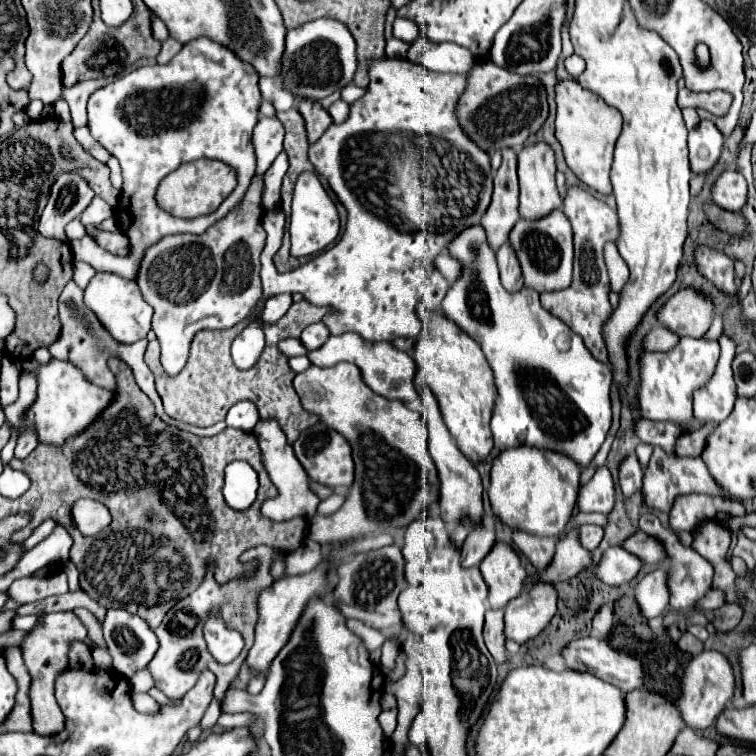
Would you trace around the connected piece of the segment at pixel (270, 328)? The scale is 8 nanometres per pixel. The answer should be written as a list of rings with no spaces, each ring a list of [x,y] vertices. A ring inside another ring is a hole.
[[[302,300],[302,302],[294,302],[290,306],[290,310],[276,324],[264,324],[266,346],[264,346],[260,360],[250,370],[238,370],[232,362],[232,356],[230,356],[230,344],[236,338],[236,334],[246,326],[244,322],[232,326],[230,330],[202,330],[202,332],[198,332],[192,340],[190,358],[188,358],[184,370],[176,376],[170,376],[162,370],[160,346],[156,340],[150,342],[147,345],[144,360],[158,380],[158,394],[164,400],[166,414],[170,418],[178,418],[180,422],[188,422],[194,426],[212,426],[212,424],[226,418],[226,412],[232,404],[236,404],[240,400],[252,400],[260,412],[260,418],[276,418],[280,422],[280,428],[284,430],[288,442],[292,444],[298,438],[298,434],[302,430],[310,428],[312,424],[316,424],[318,418],[314,414],[308,414],[300,406],[298,394],[294,392],[294,386],[292,386],[294,372],[288,366],[288,358],[278,354],[276,344],[282,338],[298,338],[300,332],[308,324],[320,322],[327,311],[328,313],[332,312],[332,308],[328,307],[327,310],[327,307],[314,306],[306,300]]]

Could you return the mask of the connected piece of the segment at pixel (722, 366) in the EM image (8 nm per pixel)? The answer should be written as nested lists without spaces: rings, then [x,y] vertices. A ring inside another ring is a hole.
[[[720,336],[718,342],[722,348],[722,354],[718,360],[716,372],[712,380],[708,380],[708,384],[700,386],[693,394],[694,417],[702,426],[724,422],[734,410],[734,402],[738,398],[734,374],[730,368],[736,346],[728,336]]]

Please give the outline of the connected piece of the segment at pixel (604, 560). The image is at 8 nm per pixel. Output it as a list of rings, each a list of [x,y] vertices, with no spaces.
[[[614,546],[602,554],[596,568],[596,578],[608,586],[622,586],[638,574],[640,566],[642,562],[634,554]]]

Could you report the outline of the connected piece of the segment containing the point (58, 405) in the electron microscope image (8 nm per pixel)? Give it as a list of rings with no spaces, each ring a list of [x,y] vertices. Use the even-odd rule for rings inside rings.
[[[34,356],[30,360],[22,360],[21,372],[34,372],[38,380],[36,388],[36,400],[28,408],[23,416],[23,426],[20,429],[20,435],[27,429],[34,428],[34,432],[40,436],[40,444],[46,446],[62,446],[66,444],[68,438],[78,436],[104,412],[104,406],[112,402],[112,392],[104,390],[92,382],[86,380],[86,376],[74,368],[74,364],[68,364],[64,360],[52,358],[48,364],[40,364]]]

